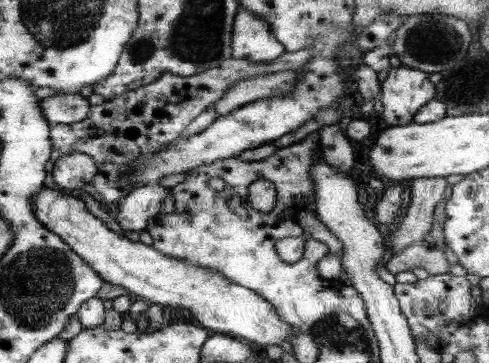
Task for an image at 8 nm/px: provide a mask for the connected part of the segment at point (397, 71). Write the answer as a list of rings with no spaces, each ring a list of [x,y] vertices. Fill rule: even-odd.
[[[399,65],[390,68],[387,78],[382,82],[381,102],[383,103],[383,113],[381,117],[389,126],[406,125],[413,122],[413,117],[419,112],[425,103],[431,102],[441,94],[435,90],[435,85],[429,79],[430,73],[407,66]]]

